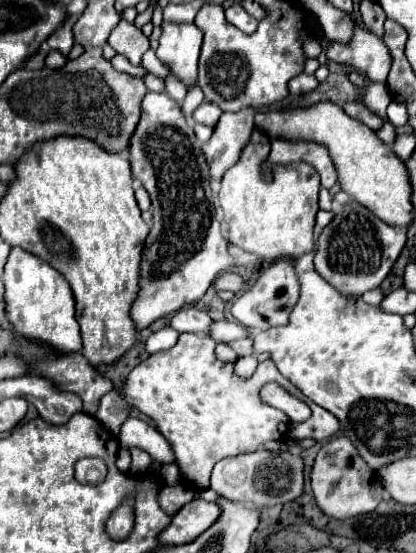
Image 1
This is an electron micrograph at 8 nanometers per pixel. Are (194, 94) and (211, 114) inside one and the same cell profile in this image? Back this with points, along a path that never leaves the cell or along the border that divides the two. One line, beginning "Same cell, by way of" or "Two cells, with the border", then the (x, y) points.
Two cells, with the border (190, 121), (192, 118), (192, 113), (194, 113), (194, 111), (199, 107), (199, 105), (202, 104), (202, 101), (205, 100)

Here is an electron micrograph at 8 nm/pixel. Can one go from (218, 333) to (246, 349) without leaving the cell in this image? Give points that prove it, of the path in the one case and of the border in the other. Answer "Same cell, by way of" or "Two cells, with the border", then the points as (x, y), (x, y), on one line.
Two cells, with the border (228, 344), (229, 342), (245, 339), (246, 337), (252, 336)

